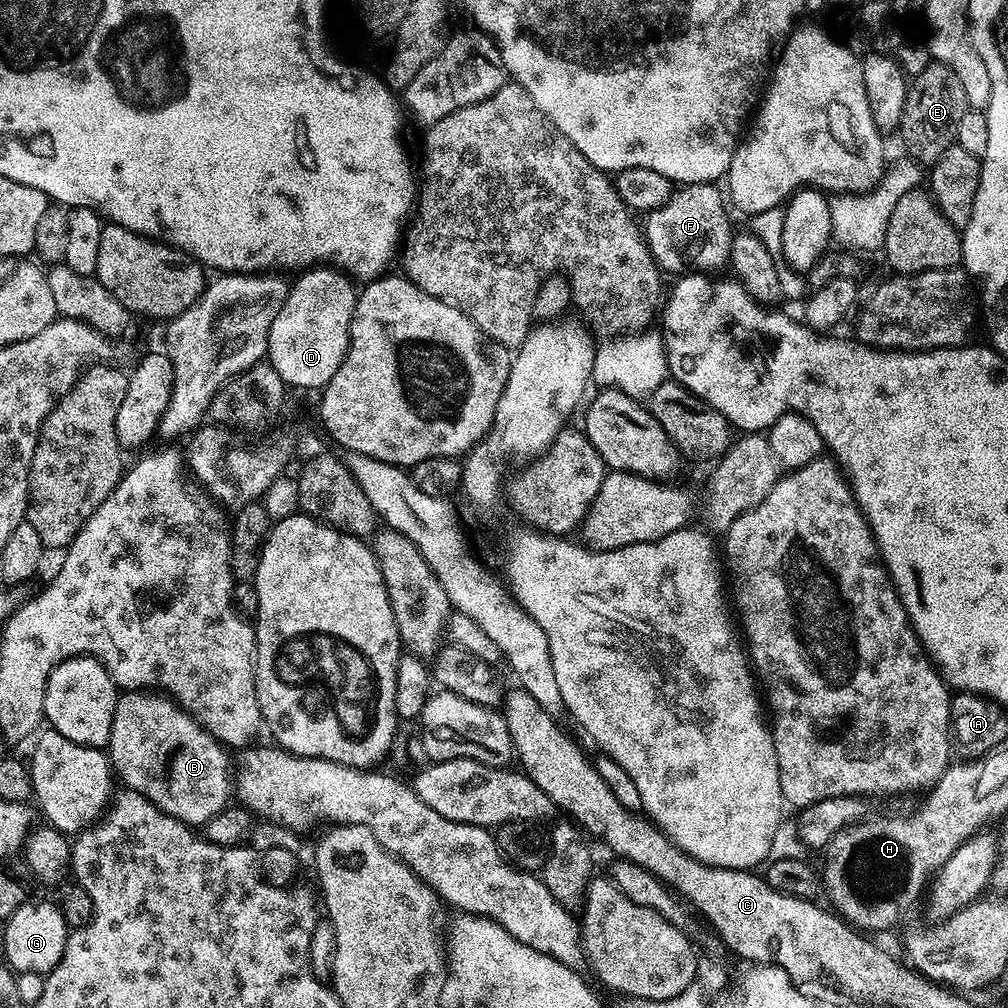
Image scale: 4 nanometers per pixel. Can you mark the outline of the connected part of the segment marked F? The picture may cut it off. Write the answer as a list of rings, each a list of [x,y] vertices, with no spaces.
[[[712,182],[685,184],[673,191],[672,197],[661,208],[647,213],[645,220],[648,221],[642,224],[644,239],[648,242],[652,257],[665,273],[680,272],[689,264],[689,269],[708,274],[711,268],[728,264],[734,227],[728,221],[729,209],[726,207],[725,193],[721,189],[719,192],[716,187]]]

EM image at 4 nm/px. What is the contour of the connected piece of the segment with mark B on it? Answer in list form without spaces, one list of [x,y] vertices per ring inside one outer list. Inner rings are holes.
[[[156,690],[121,691],[116,698],[114,722],[110,726],[110,738],[108,739],[106,755],[114,769],[115,775],[119,777],[119,779],[120,776],[124,779],[123,787],[125,789],[137,792],[143,796],[152,790],[152,786],[150,786],[146,780],[148,780],[148,776],[150,776],[150,770],[156,770],[156,754],[166,754],[166,756],[168,756],[168,760],[172,762],[172,768],[174,768],[174,788],[168,788],[168,778],[166,778],[166,782],[158,782],[158,784],[156,784],[156,788],[154,788],[154,794],[156,794],[156,798],[158,798],[158,800],[155,800],[153,805],[161,808],[166,815],[178,818],[182,821],[182,823],[189,826],[203,826],[208,823],[210,818],[217,816],[223,808],[229,807],[231,800],[228,799],[230,799],[231,796],[233,799],[234,796],[234,768],[231,768],[231,766],[228,765],[228,755],[230,755],[229,749],[225,747],[225,745],[221,744],[220,741],[216,740],[211,733],[207,732],[206,729],[204,729],[204,727],[201,726],[201,724],[193,718],[188,711],[186,711],[186,709],[180,707],[180,705],[176,703],[175,699],[169,698],[167,695],[161,694]]]

